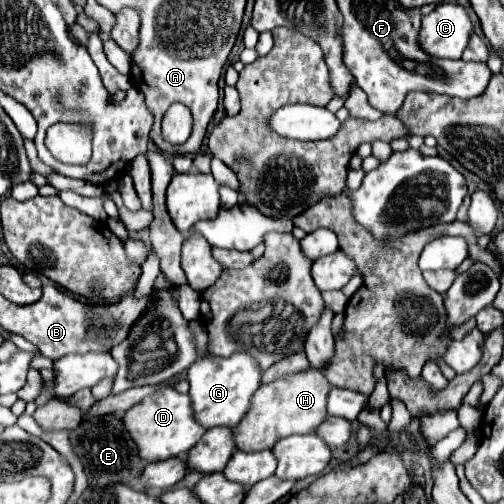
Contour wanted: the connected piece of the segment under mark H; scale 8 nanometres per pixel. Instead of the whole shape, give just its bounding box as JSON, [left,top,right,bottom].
[234,370,330,452]

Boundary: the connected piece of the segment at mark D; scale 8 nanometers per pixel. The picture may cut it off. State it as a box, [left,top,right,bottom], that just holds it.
[122,388,206,462]

